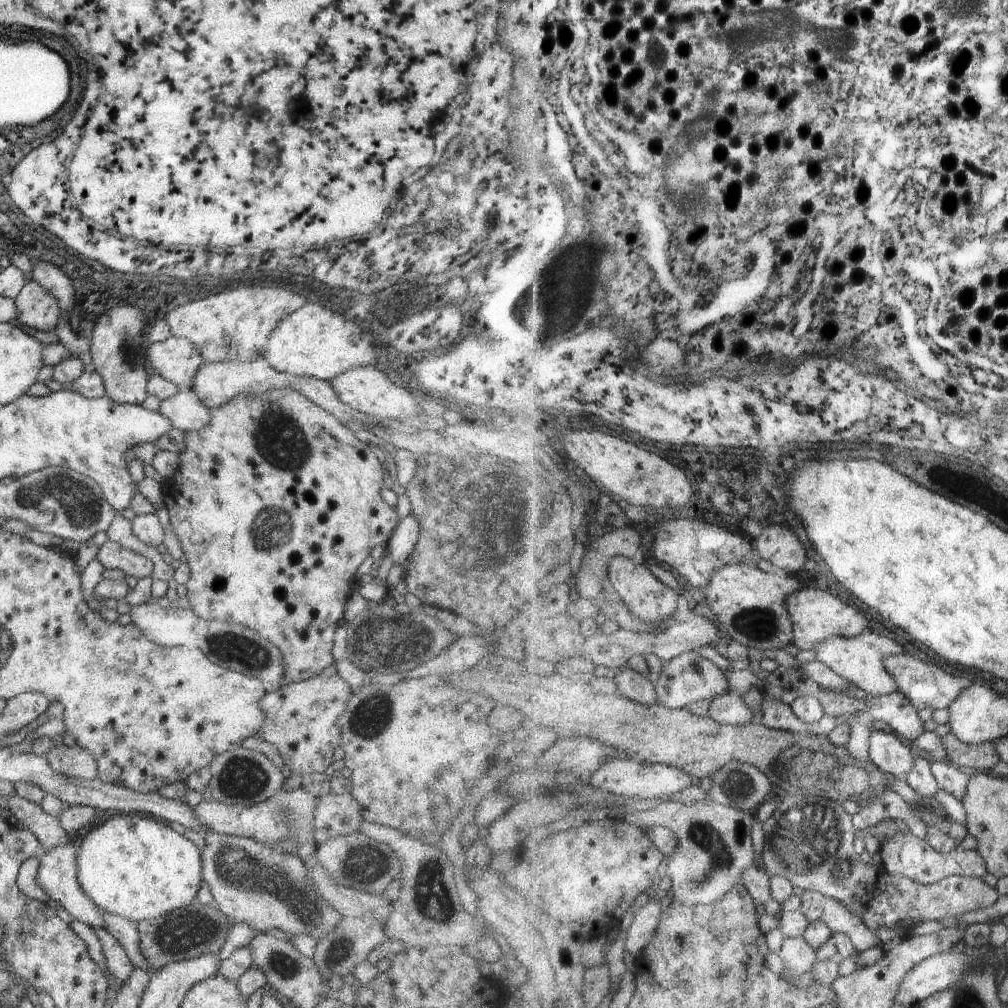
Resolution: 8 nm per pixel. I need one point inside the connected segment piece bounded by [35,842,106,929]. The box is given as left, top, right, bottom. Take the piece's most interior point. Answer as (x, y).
(57, 874)

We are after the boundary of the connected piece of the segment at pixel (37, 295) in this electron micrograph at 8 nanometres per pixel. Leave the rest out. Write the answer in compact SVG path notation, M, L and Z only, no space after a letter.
M28 281L14 299L14 304L18 310L18 320L34 330L52 332L58 324L61 315L58 300L37 282Z

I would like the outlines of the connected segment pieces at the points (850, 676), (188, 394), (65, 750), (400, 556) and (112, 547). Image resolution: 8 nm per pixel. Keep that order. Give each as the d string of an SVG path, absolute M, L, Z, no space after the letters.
M872 628L864 632L858 638L846 638L845 636L834 636L826 640L822 648L817 652L818 660L825 662L834 672L846 678L856 688L862 688L869 696L888 696L900 692L898 680L890 674L886 668L886 659L898 654L908 654L905 648L886 636L880 636Z
M180 390L163 400L159 411L172 422L172 428L183 432L198 431L210 420L210 409L198 402L192 390Z
M56 745L46 755L50 768L58 774L80 780L96 779L98 774L96 759L85 748L78 745L74 747Z
M410 514L399 519L385 548L392 556L392 563L396 566L406 563L408 555L412 552L419 537L419 524Z
M110 539L99 547L97 559L104 569L122 570L125 577L132 576L137 579L152 577L154 564L150 558L120 546L120 544L116 544Z

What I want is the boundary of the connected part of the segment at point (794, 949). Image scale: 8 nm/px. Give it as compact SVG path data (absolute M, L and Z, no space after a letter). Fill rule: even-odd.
M802 936L786 937L780 956L785 964L784 978L794 982L812 972L819 961L817 950Z

